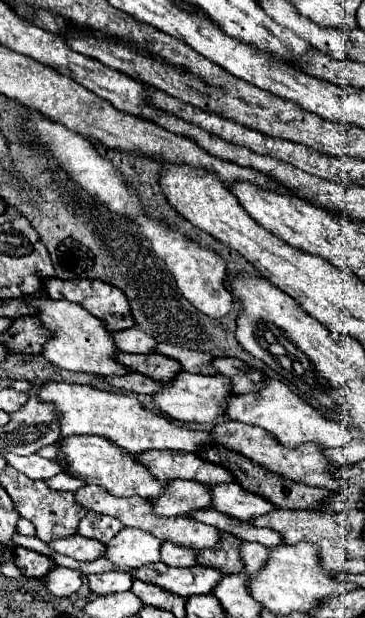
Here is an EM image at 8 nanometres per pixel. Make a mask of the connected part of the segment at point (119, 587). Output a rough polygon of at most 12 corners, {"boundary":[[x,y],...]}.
{"boundary":[[111,571],[87,575],[89,589],[97,595],[129,591],[133,577]]}

